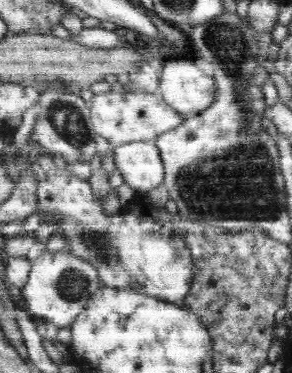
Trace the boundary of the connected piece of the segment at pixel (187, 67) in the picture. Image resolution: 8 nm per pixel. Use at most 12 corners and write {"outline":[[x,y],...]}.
{"outline":[[166,58],[158,93],[177,112],[216,101],[214,69],[202,58]]}

